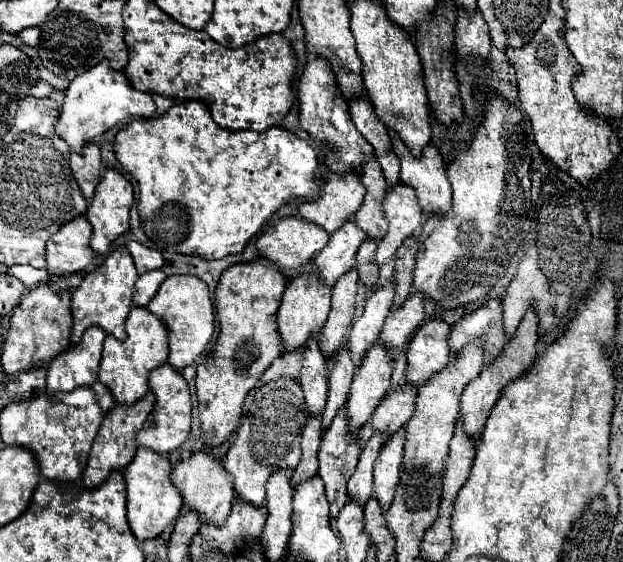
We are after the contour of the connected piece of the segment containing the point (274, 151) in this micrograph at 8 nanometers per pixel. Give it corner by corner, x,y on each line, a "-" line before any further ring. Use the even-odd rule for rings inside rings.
180,101
160,117
132,121
118,131
114,153
122,169
138,181
138,213
146,237
152,239
160,251
196,255
208,261
242,253
250,237
290,199
302,197
312,201
320,195
320,185
314,175
318,155
308,141
282,127
270,127
262,133
222,129
212,121
210,109
202,101

